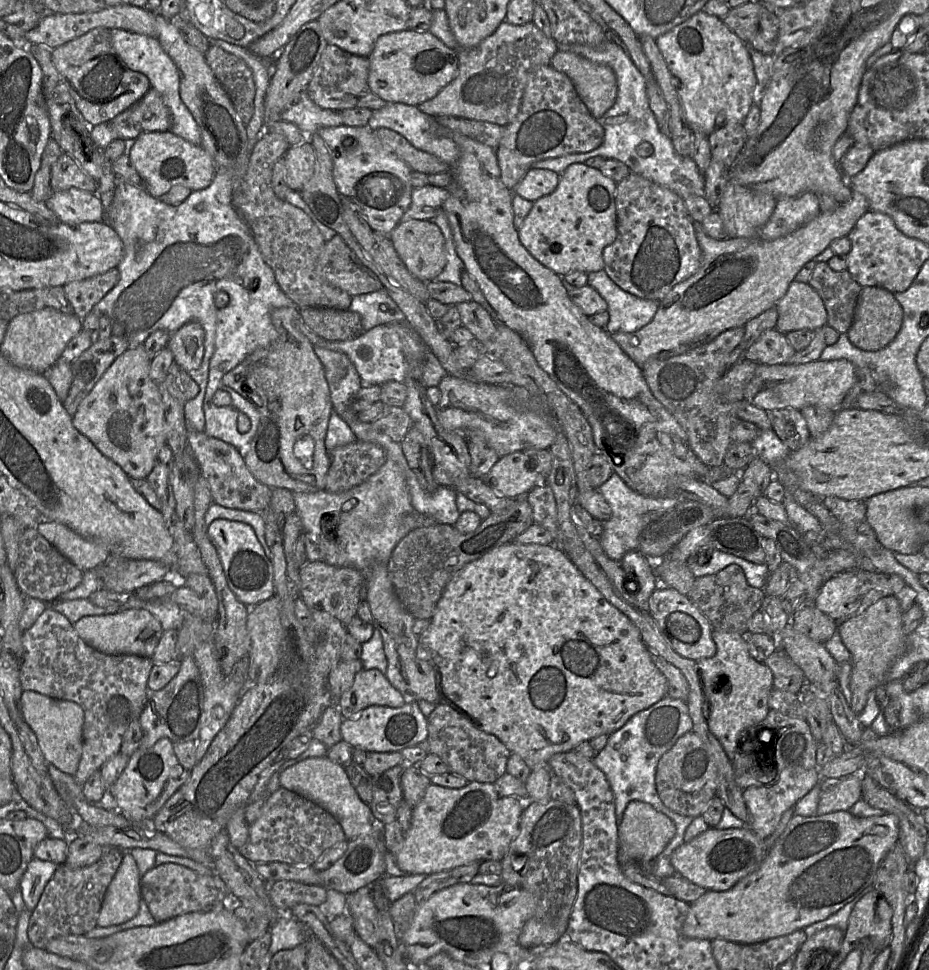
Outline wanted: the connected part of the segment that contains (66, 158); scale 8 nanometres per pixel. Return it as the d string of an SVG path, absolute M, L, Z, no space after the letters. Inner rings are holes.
M65 152L52 165L51 188L54 192L78 188L97 194L97 187L98 182Z

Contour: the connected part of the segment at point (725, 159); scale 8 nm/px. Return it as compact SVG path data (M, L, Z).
M729 123L713 131L708 138L712 159L730 170L746 143L747 135L743 123Z

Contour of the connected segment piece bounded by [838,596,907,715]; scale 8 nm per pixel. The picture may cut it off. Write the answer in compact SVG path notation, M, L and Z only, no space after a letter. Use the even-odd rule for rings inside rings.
M888 596L879 599L859 615L848 617L838 623L841 639L851 653L852 699L849 706L856 715L866 706L868 693L878 686L885 685L887 671L905 650L907 635L902 629L903 613L896 596Z

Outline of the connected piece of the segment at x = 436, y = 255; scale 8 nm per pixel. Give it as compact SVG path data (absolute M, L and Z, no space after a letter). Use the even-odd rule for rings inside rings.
M429 220L400 222L388 237L416 278L429 282L443 270L446 263L444 238L434 223Z

